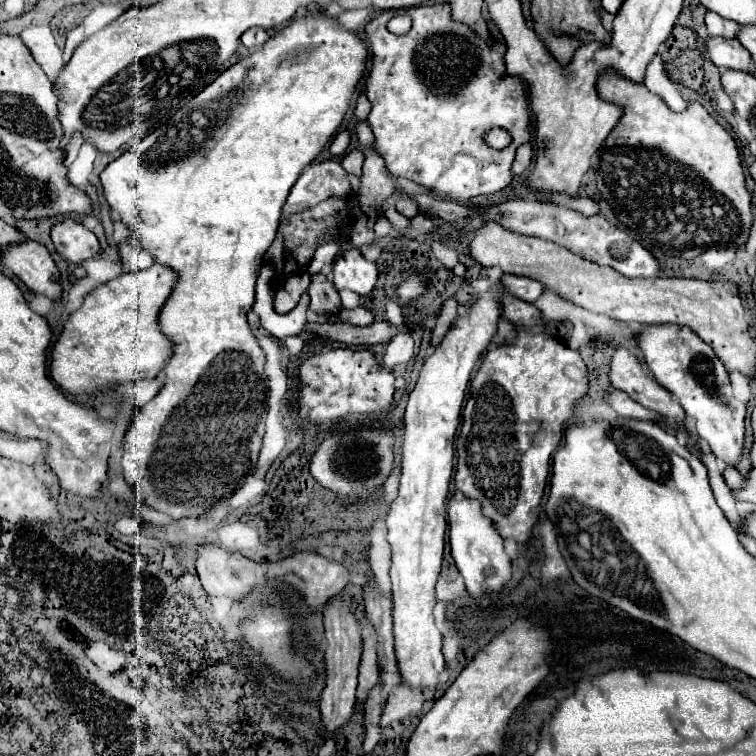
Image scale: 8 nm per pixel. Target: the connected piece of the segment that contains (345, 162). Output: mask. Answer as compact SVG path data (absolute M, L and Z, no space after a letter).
M356 149L348 151L348 153L344 155L344 159L342 159L342 167L344 167L348 173L354 173L354 175L360 175L362 163L364 163L364 155L362 155L360 151L356 151Z

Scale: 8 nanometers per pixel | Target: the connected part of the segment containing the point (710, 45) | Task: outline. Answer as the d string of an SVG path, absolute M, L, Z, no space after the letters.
M708 37L706 39L706 53L708 59L716 67L726 69L744 69L750 71L750 53L740 45L738 39L726 39L726 37Z

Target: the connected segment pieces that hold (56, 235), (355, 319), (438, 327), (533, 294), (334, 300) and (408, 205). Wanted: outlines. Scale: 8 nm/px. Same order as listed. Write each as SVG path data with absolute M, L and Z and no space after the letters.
M64 219L56 223L50 235L56 251L70 263L80 263L84 259L90 259L100 249L96 235L74 219Z
M342 307L334 319L334 323L352 323L352 325L370 325L372 321L374 321L374 315L364 307L356 307L356 309Z
M454 298L446 299L443 302L440 315L436 321L436 325L432 329L432 339L431 339L432 347L436 347L440 343L444 335L449 331L450 327L457 320L458 306L459 303Z
M502 275L502 281L504 285L508 285L508 293L528 303L534 303L544 291L544 285L540 281L520 277L520 275Z
M316 273L312 275L312 283L308 287L308 295L310 295L310 309L326 319L330 317L338 307L340 307L340 297L338 297L338 291L336 287L326 279L324 273Z
M398 199L396 211L402 213L402 215L406 215L406 217L410 217L410 219L418 215L418 207L416 207L416 203L410 201L410 199Z

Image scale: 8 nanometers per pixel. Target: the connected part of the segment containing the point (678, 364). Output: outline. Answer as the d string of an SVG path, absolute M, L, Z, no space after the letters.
M674 323L642 325L640 331L636 331L636 341L654 379L670 391L670 395L684 409L686 417L694 421L696 435L708 441L716 457L724 459L728 465L736 465L744 445L746 407L734 397L728 373L716 359L712 347L700 341L700 337L692 329Z

